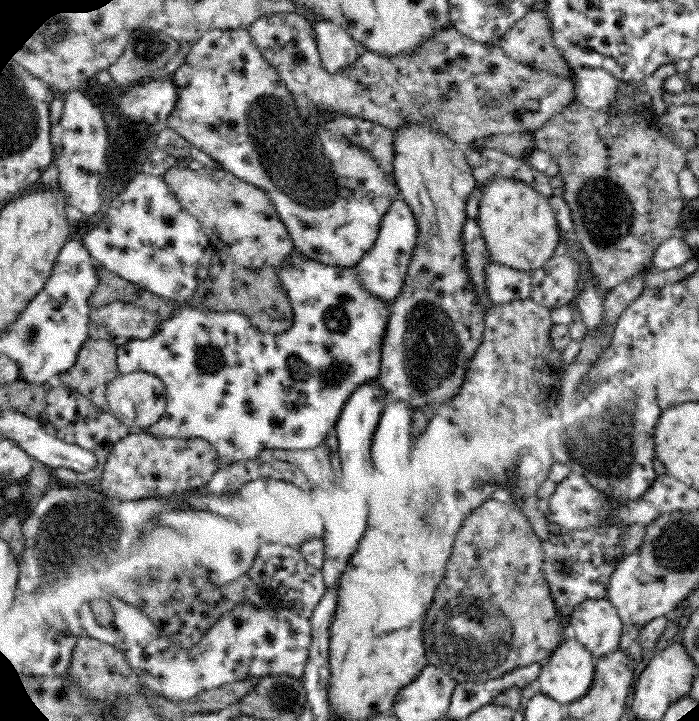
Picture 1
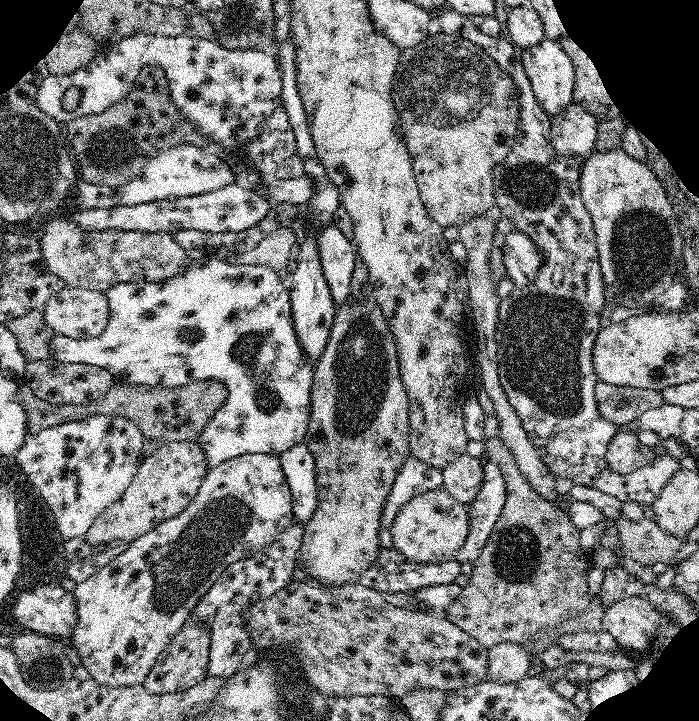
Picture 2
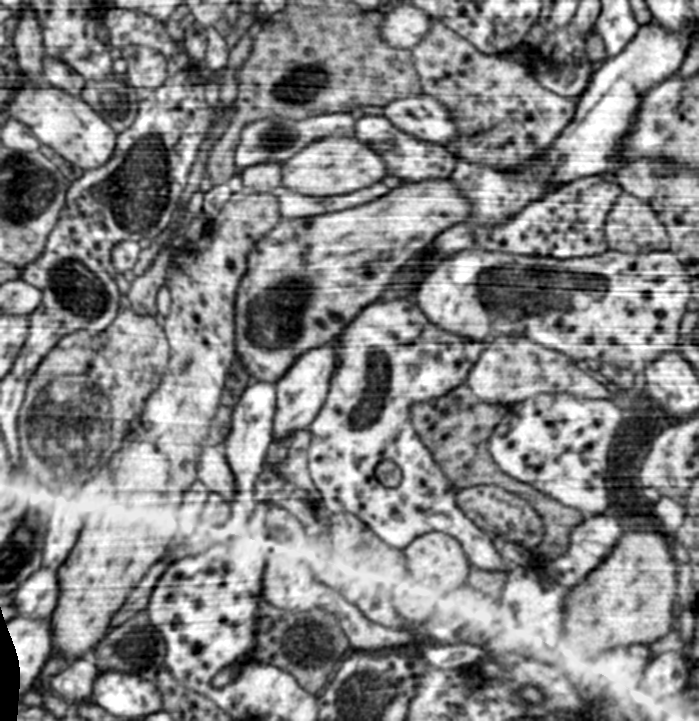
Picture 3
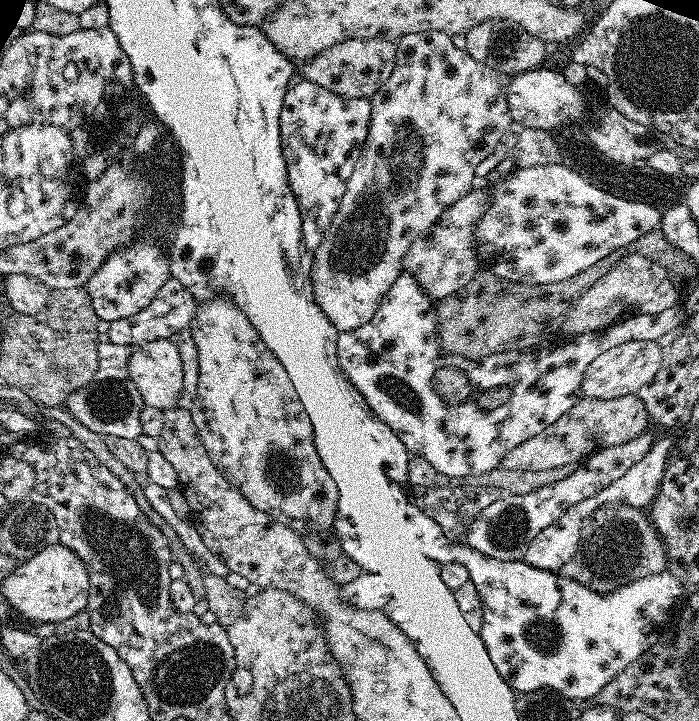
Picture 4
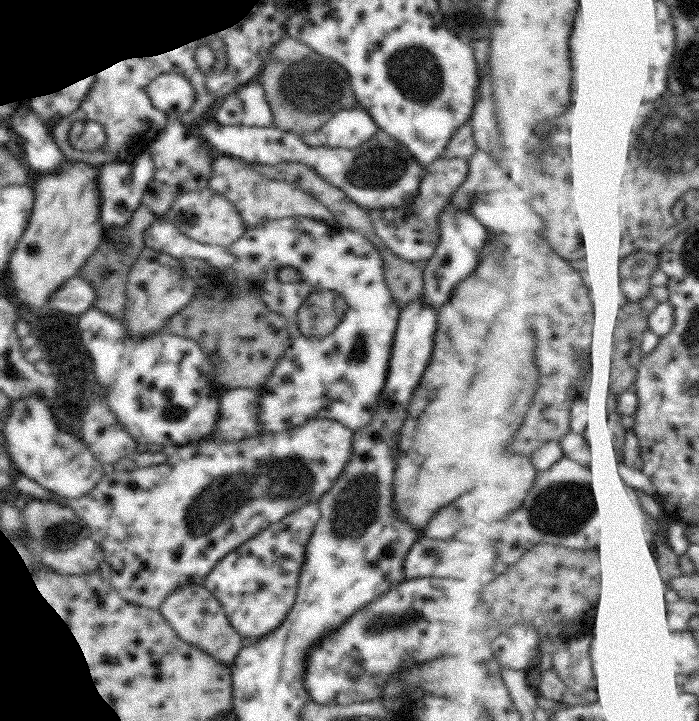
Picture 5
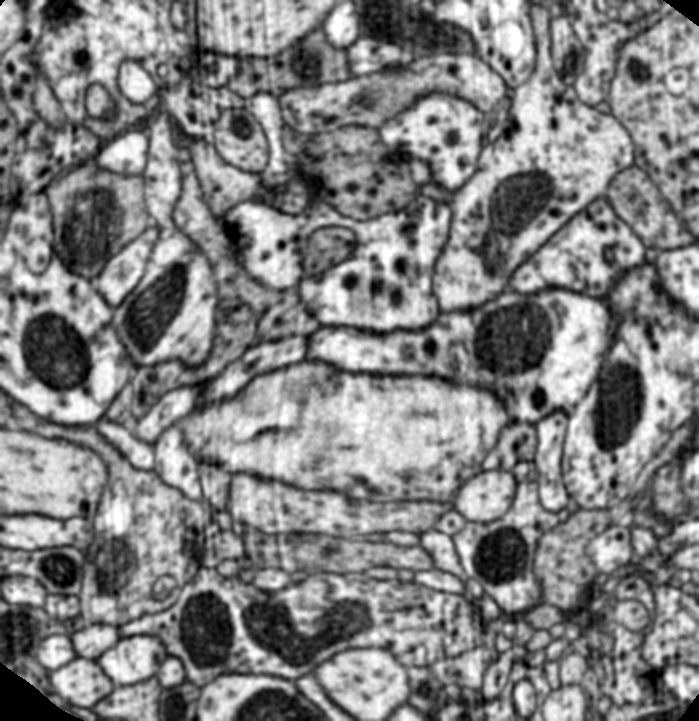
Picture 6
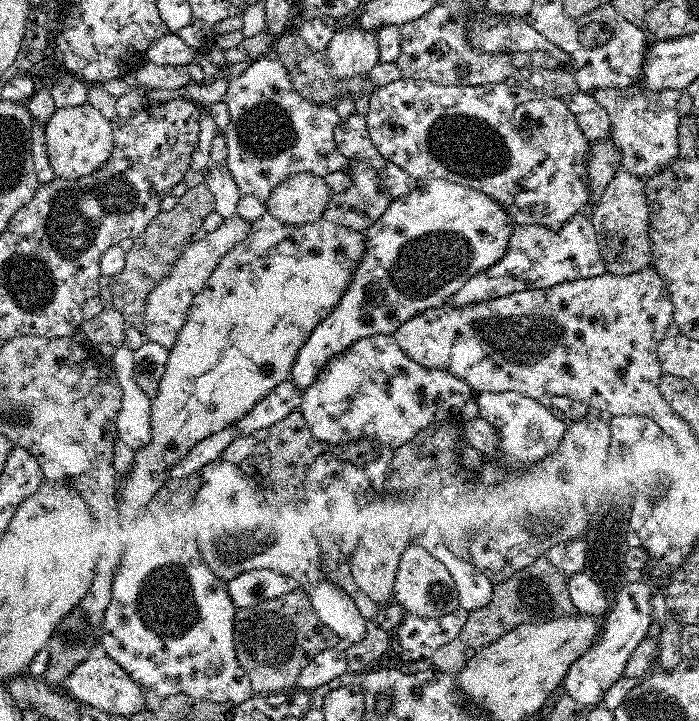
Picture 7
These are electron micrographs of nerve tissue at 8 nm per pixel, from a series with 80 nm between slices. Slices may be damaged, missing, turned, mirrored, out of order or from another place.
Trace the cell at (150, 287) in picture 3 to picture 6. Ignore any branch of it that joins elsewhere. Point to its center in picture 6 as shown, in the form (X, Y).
(225, 544)

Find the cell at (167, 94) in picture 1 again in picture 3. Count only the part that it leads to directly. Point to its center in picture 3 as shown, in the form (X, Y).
(671, 383)

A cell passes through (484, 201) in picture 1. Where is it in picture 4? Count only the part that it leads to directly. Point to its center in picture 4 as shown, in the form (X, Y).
(156, 367)

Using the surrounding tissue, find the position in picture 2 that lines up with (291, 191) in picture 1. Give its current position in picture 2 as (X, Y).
(203, 519)

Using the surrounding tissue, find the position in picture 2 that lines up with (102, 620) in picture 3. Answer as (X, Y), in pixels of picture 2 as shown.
(291, 7)

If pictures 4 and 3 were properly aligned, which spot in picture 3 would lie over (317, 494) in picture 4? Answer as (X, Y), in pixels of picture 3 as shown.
(266, 367)

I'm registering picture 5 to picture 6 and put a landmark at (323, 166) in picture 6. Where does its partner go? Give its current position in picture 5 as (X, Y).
(228, 295)

